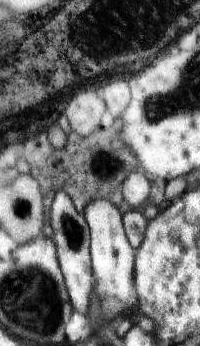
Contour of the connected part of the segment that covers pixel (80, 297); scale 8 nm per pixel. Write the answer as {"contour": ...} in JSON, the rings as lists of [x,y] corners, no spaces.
{"contour":[[[61,191],[57,197],[54,197],[51,223],[55,229],[54,240],[57,243],[60,254],[61,271],[64,271],[68,295],[71,297],[73,307],[79,313],[88,313],[89,307],[92,305],[95,283],[91,270],[91,256],[89,255],[89,226],[85,222],[84,215],[75,210],[71,198],[69,198],[69,195],[65,191]]]}

